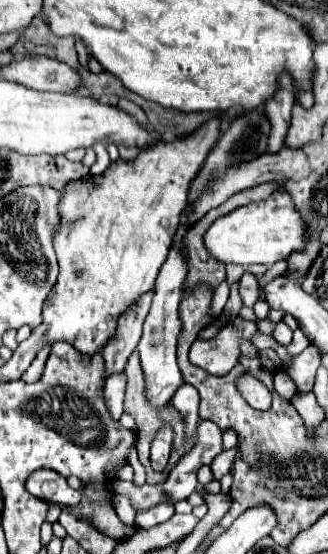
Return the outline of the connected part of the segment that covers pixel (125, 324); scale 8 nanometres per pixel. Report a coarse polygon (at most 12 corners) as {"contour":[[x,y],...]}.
{"contour":[[154,291],[118,317],[102,349],[108,375],[122,371],[142,337]]}

